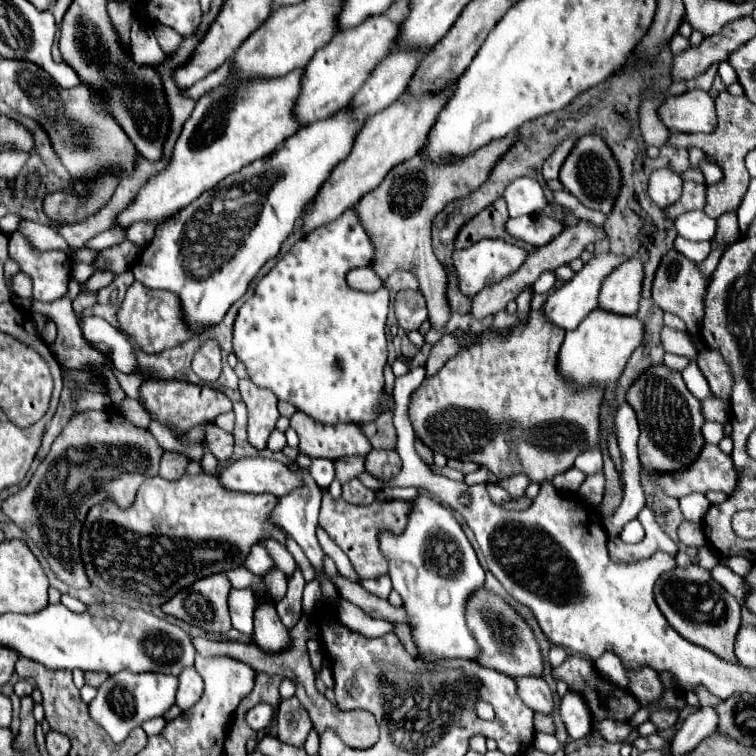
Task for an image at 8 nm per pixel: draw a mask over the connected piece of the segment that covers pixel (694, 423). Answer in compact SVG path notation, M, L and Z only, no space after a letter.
M657 364L647 368L627 390L625 396L627 404L637 414L641 436L639 436L639 460L643 468L647 470L663 470L663 472L673 472L685 468L685 450L695 450L695 444L703 444L701 436L701 426L703 426L703 414L701 414L701 402L687 390L681 372L667 368L665 364Z

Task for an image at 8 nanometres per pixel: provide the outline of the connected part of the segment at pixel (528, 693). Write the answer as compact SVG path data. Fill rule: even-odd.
M515 676L513 678L519 688L519 698L533 708L535 712L549 714L553 710L553 694L543 678L539 676Z

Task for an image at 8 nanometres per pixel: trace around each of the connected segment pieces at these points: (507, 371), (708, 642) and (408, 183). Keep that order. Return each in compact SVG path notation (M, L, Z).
M531 310L527 324L515 324L511 326L507 332L499 332L499 330L491 330L491 332L481 332L481 334L473 334L471 330L455 330L453 332L455 338L465 340L471 338L471 342L467 342L457 356L453 356L451 360L447 360L443 364L443 368L431 376L425 378L423 384L413 392L411 398L411 406L409 406L409 416L411 416L411 424L415 434L423 440L423 444L427 444L433 452L441 452L447 458L455 458L455 460L465 460L465 462L475 462L475 464L483 464L487 466L499 480L513 476L513 474L525 474L529 476L531 482L543 482L543 480L553 480L555 474L565 472L573 466L575 456L579 456L579 452L585 452L587 448L599 448L601 450L601 440L599 440L599 402L603 396L601 388L583 388L583 390L573 390L571 384L567 384L559 374L557 374L557 352L559 346L563 342L565 332L559 328L553 328L539 310Z
M691 564L689 568L673 568L655 582L655 602L667 622L683 638L715 652L729 662L737 662L733 654L733 642L741 624L741 606L733 594L729 594L721 584L711 578L709 570L697 564Z
M515 134L505 136L501 140L493 140L491 144L479 148L475 154L441 168L425 164L419 156L413 156L411 160L395 166L375 190L367 192L355 204L355 210L359 212L359 218L371 234L371 240L377 250L371 268L383 280L395 270L407 270L415 274L419 280L419 288L427 300L429 322L433 328L445 328L451 318L451 310L445 296L447 274L431 250L431 222L435 214L441 212L451 200L465 198L471 190L479 188L487 180L493 164L507 152L513 140Z

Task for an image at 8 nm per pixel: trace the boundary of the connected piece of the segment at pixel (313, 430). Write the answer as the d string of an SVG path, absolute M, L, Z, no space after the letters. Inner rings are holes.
M303 412L291 416L291 428L299 436L299 450L309 458L365 456L371 450L369 440L357 424L321 424Z

